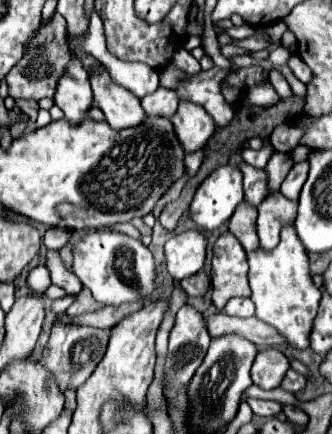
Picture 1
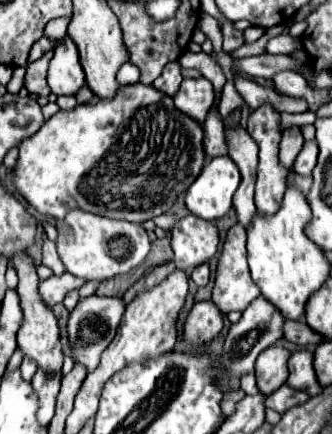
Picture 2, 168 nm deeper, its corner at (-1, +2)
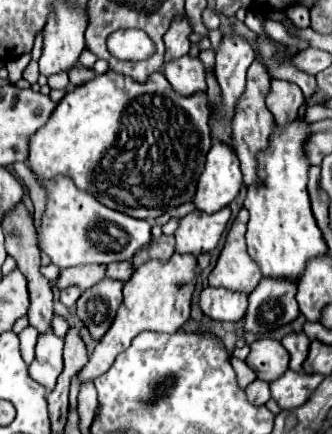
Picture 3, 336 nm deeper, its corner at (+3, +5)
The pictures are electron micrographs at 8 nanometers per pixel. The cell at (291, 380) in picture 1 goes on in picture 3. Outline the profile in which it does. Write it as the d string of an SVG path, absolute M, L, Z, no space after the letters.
M304 331L300 333L290 333L282 339L282 345L286 347L286 351L290 353L290 369L292 371L302 371L302 363L308 355L308 347L310 347L310 341L306 339Z

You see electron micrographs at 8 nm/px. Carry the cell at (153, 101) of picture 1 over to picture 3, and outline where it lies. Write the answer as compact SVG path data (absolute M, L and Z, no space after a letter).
M184 13L180 19L172 19L172 27L164 35L166 43L166 61L168 59L178 59L190 51L190 35L192 35L192 21Z

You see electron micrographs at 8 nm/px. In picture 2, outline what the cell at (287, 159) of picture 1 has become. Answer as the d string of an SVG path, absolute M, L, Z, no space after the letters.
M290 128L286 132L282 132L282 142L280 142L280 164L290 170L296 156L300 154L304 144L304 138L300 134L300 128Z

